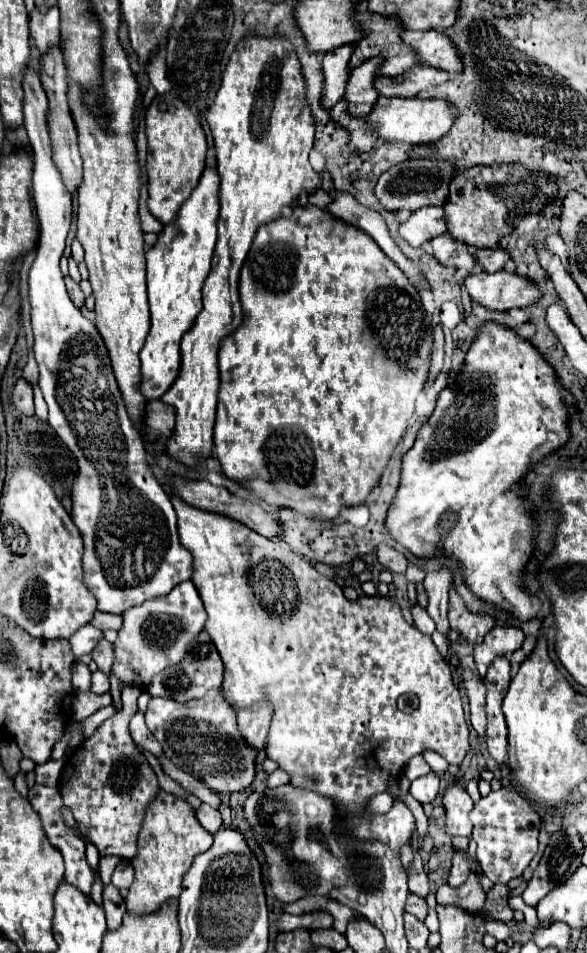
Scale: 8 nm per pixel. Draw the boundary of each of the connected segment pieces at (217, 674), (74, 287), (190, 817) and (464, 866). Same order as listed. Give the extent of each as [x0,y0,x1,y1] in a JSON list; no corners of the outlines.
[[146,631,222,703],[64,275,84,307],[126,791,212,915],[448,851,470,887]]

